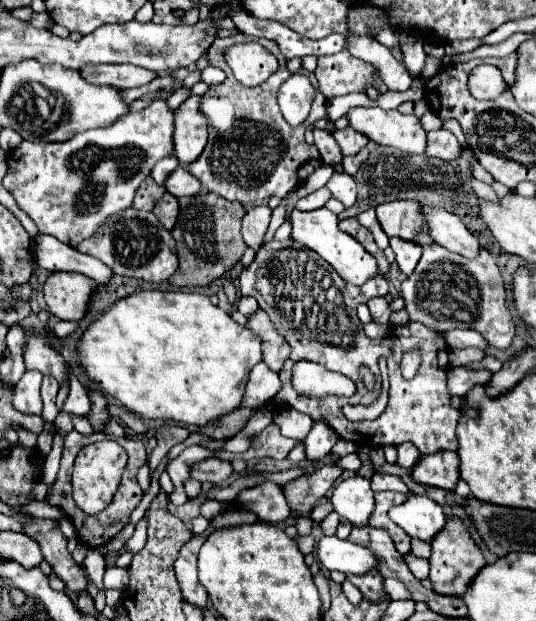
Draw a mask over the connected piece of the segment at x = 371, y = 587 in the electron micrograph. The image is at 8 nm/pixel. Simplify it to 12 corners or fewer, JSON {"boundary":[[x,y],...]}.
{"boundary":[[375,571],[347,575],[365,599],[381,599],[383,577]]}

